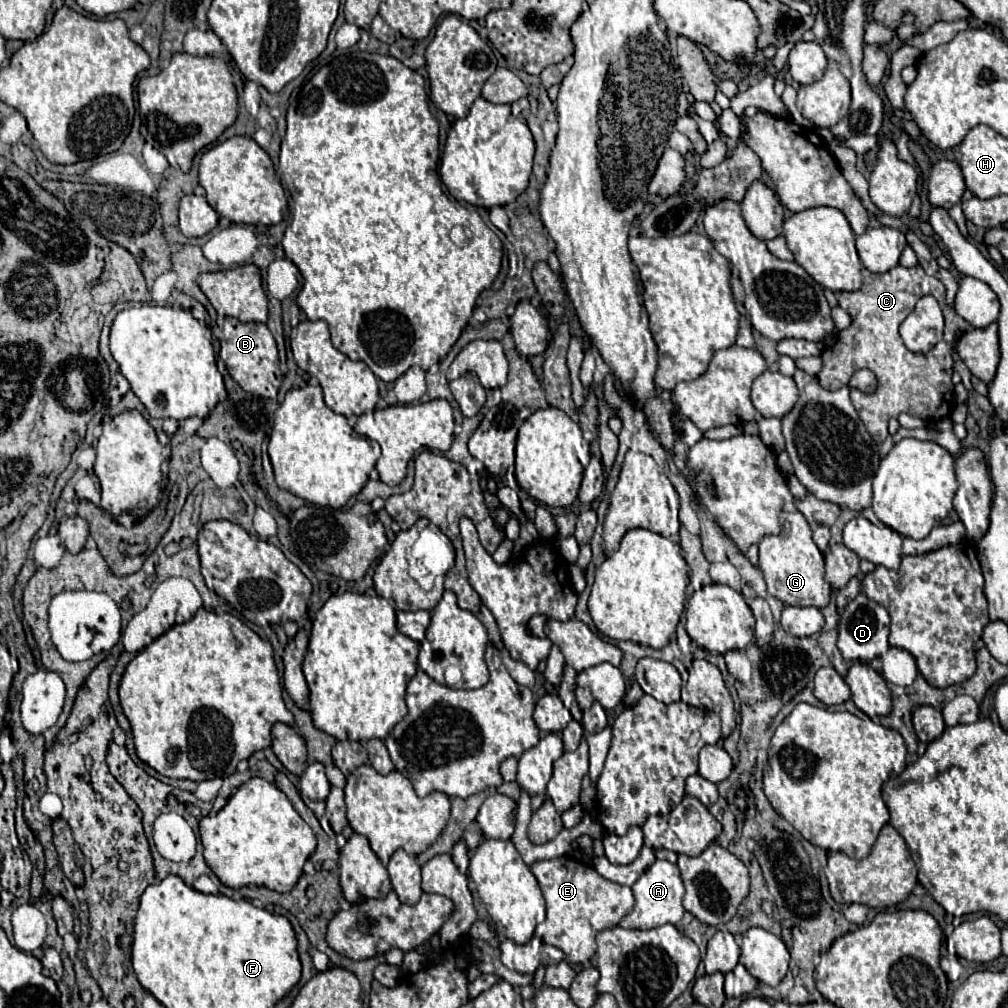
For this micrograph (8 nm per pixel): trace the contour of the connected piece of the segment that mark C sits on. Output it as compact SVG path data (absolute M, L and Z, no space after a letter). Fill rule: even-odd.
M895 266L885 274L875 274L863 268L863 286L855 292L839 292L837 300L853 322L847 330L837 334L837 340L829 348L823 350L823 370L817 374L819 384L827 390L837 390L841 386L847 386L853 372L861 368L867 368L877 376L875 394L853 396L853 406L877 444L885 442L889 436L889 420L897 418L901 412L919 416L923 420L929 418L929 422L947 418L953 410L951 344L959 330L969 330L969 324L965 324L953 308L945 306L943 282L927 276L921 266ZM925 294L935 296L943 306L945 336L929 354L919 356L905 348L899 336L899 326L909 316L909 310L913 310L915 302Z

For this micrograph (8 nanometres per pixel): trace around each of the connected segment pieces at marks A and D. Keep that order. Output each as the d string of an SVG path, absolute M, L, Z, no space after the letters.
M657 860L653 866L645 870L645 874L633 884L633 896L635 896L635 908L621 920L621 928L635 928L635 930L651 930L661 924L677 924L685 910L683 910L683 882L679 876L679 870L669 860Z
M859 594L855 600L849 602L845 614L839 620L839 642L837 642L845 660L865 664L871 662L873 658L879 658L881 654L885 654L885 650L889 650L887 636L889 636L889 614L881 604L865 598L865 594Z

